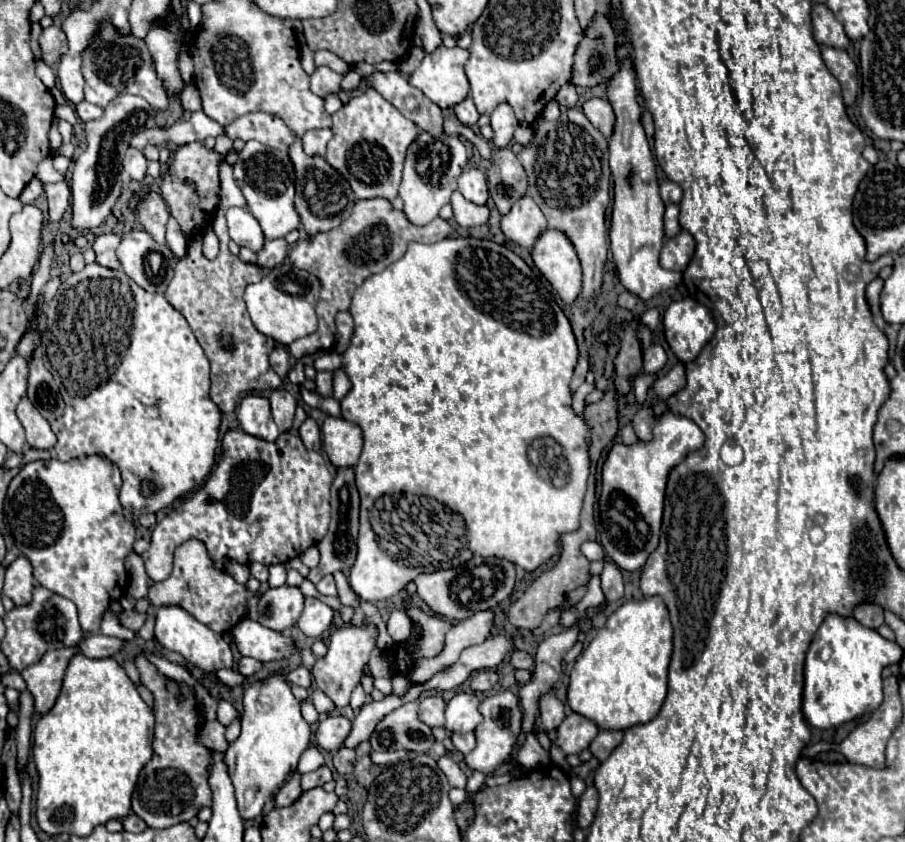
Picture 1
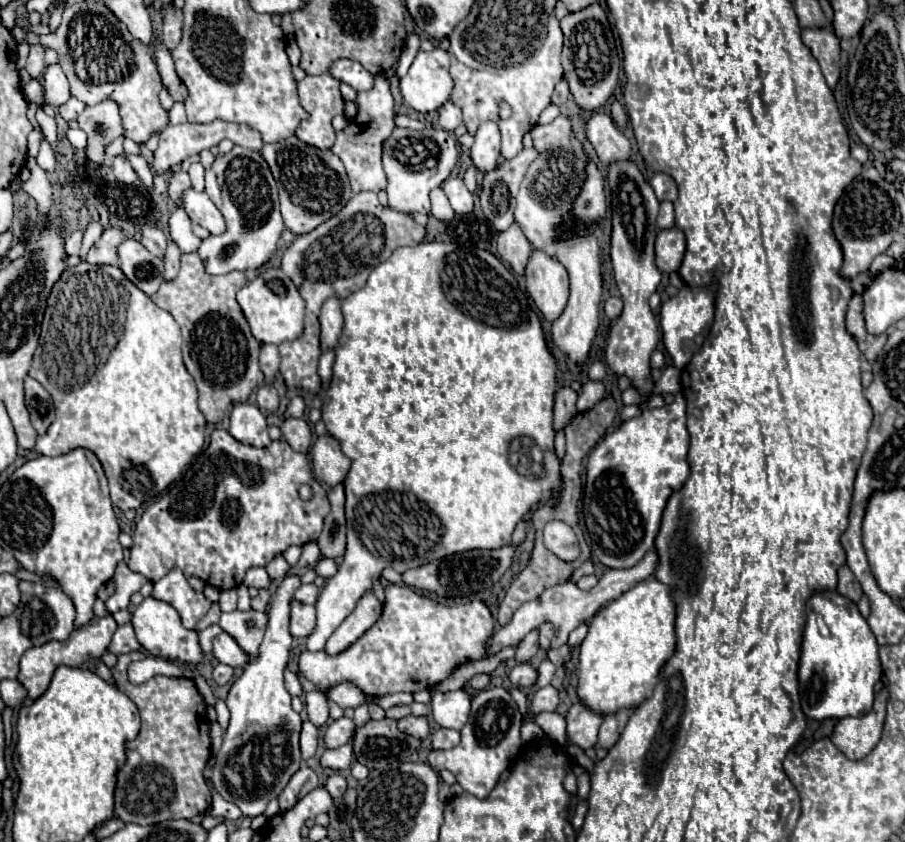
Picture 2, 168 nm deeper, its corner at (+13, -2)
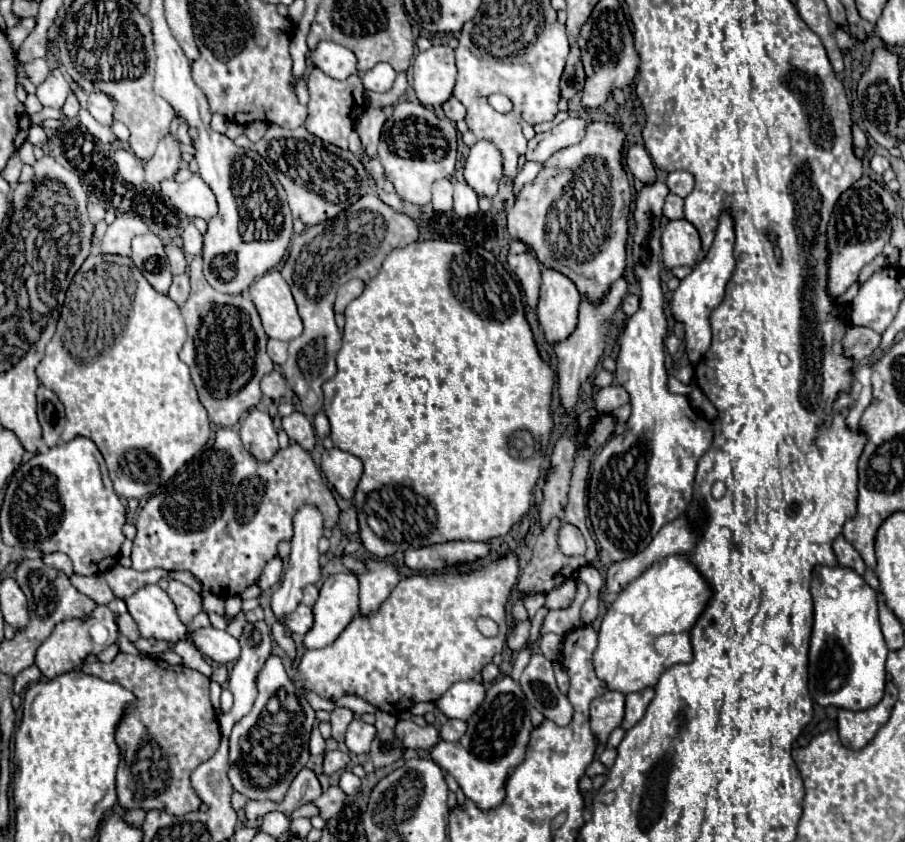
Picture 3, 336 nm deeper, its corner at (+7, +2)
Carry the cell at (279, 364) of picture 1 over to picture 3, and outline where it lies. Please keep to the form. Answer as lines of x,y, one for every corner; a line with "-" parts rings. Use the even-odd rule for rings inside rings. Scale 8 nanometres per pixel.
268,339
268,355
276,365
284,365
288,357
288,343
278,339

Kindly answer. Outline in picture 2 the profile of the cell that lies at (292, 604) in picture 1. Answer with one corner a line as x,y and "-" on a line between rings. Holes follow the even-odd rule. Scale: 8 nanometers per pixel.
258,611
222,613
218,625
228,635
234,637
234,641
242,647
242,651
248,657
254,659
258,655
258,647
262,643
264,629
266,629
266,613
258,613

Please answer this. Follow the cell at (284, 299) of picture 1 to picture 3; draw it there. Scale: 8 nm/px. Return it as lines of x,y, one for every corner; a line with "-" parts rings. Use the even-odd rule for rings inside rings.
268,271
252,283
250,299
254,301
264,331
270,339
292,341
302,333
302,319
298,315
296,301
280,271

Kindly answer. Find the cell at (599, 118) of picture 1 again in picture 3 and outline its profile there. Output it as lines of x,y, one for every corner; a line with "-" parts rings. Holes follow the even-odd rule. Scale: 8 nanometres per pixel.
630,145
626,149
626,165
630,169
630,173
640,179
642,183
652,183
656,179
656,169
654,163
648,155
648,151
640,145

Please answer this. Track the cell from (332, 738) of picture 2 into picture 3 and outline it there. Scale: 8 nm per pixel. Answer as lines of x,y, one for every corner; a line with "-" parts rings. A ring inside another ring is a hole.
354,719
354,721
348,725
344,743
346,743
346,747
348,747
352,753
368,753
374,735
376,735
374,725
364,723
362,719

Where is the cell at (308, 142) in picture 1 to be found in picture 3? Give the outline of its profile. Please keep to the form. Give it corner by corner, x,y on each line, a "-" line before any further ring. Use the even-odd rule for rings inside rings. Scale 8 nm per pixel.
314,67
306,81
308,81
308,91
310,91
310,101
308,101
308,119
304,127
312,135
320,137
324,143
332,143
340,149
348,149
348,135
354,129
356,117
360,115
360,111
364,111
364,105
362,105
364,85
360,77
352,75
346,81
336,81
328,77
324,71
320,71
318,67

